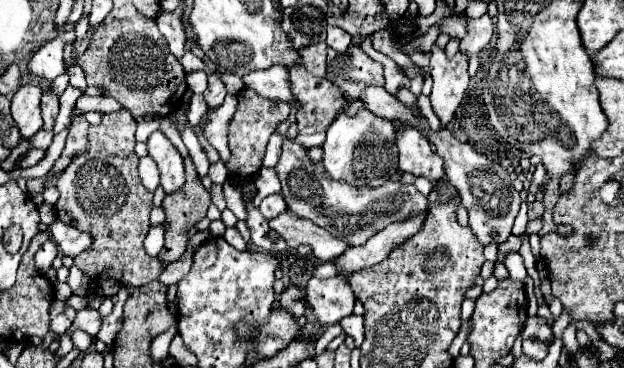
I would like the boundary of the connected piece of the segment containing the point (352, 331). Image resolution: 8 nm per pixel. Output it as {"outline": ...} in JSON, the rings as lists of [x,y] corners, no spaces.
{"outline":[[[348,316],[348,318],[344,318],[342,322],[340,322],[340,326],[344,328],[344,332],[348,334],[348,336],[352,336],[354,338],[354,342],[356,342],[356,346],[360,348],[360,344],[362,344],[362,340],[364,340],[364,326],[362,326],[362,316]]]}

